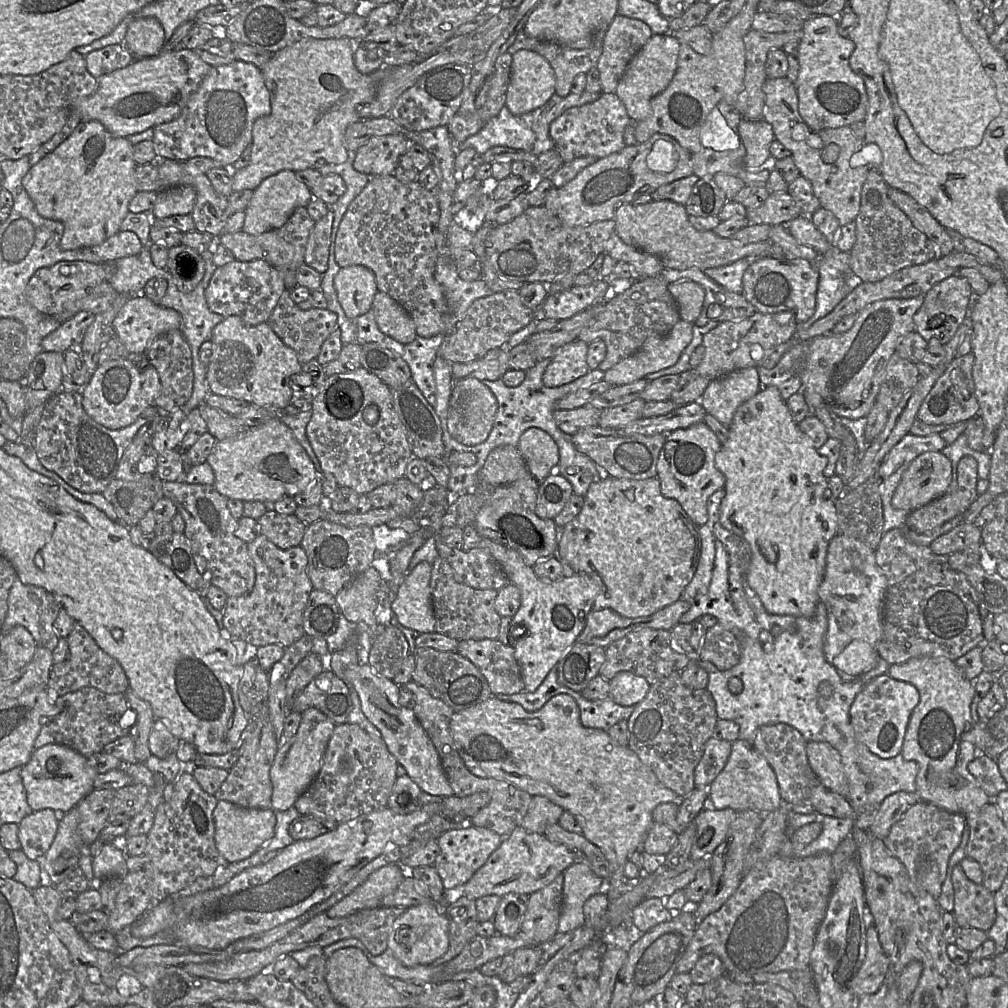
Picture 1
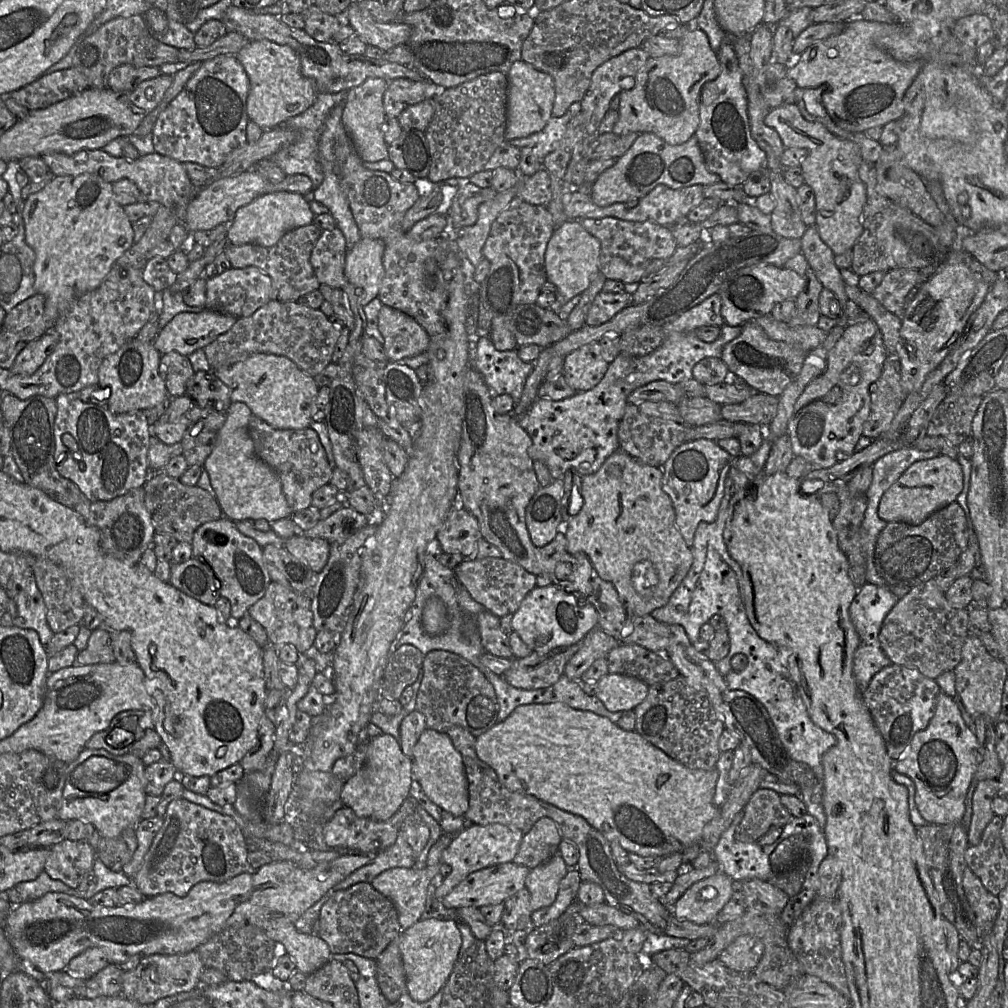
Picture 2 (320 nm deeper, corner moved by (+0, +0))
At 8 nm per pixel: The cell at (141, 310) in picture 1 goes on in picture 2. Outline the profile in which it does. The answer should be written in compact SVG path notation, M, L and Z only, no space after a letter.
M204 309L199 313L181 312L173 317L157 334L154 347L163 355L172 351L188 356L198 349L203 349L218 336L224 334L235 324L238 318L231 315Z

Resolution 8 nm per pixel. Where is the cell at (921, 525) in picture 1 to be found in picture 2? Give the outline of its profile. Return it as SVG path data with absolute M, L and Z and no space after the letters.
M957 501L931 514L919 525L910 525L904 522L888 522L878 536L874 564L878 574L886 581L888 586L909 587L934 579L944 568L957 564L962 552L968 548L969 533L965 512Z

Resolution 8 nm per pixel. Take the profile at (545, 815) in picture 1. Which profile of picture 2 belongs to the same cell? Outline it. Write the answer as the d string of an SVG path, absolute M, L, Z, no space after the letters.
M542 817L524 834L512 862L533 869L558 853L561 840L555 821Z

